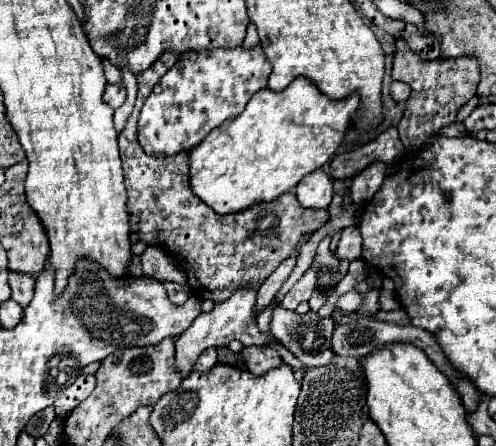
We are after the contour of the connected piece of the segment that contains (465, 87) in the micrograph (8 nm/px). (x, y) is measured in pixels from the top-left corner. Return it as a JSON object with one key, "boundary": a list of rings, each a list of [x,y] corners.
{"boundary":[[[395,36],[395,44],[393,80],[401,80],[411,86],[407,108],[397,130],[403,144],[419,144],[425,142],[431,134],[437,134],[443,126],[453,124],[459,108],[477,94],[479,62],[475,62],[471,56],[423,60],[407,46],[403,36]]]}

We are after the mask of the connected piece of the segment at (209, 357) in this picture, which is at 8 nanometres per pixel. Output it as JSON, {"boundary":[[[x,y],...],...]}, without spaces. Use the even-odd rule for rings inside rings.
{"boundary":[[[211,348],[211,350],[205,350],[205,352],[199,356],[199,360],[195,362],[195,370],[197,370],[197,372],[207,372],[207,370],[211,370],[215,364],[217,364],[217,350]]]}

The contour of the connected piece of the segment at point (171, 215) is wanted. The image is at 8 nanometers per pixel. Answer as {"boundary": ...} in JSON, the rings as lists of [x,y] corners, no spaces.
{"boundary":[[[161,58],[147,72],[137,76],[139,92],[137,92],[135,110],[127,122],[125,132],[119,136],[125,186],[127,186],[127,196],[129,196],[127,206],[129,206],[129,210],[137,210],[137,214],[139,214],[139,226],[141,226],[139,236],[141,236],[141,240],[147,244],[161,242],[163,248],[167,248],[169,252],[179,256],[179,260],[183,262],[183,268],[187,270],[187,278],[193,280],[195,292],[201,298],[209,298],[215,304],[219,304],[219,302],[225,302],[239,288],[247,288],[247,286],[259,288],[267,280],[267,276],[275,270],[275,266],[279,266],[279,262],[283,262],[283,258],[289,258],[293,254],[295,246],[307,234],[317,232],[329,220],[329,212],[303,208],[293,194],[283,194],[279,200],[255,204],[253,208],[243,210],[239,214],[219,216],[207,204],[203,204],[199,198],[195,198],[195,194],[189,188],[189,152],[153,158],[153,156],[147,156],[137,142],[137,120],[139,120],[141,106],[143,106],[145,98],[151,94],[153,86],[159,82],[159,78],[165,74],[165,70],[167,70],[167,60]]]}

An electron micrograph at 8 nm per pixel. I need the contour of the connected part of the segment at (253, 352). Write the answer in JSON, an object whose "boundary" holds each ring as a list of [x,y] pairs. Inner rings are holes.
{"boundary":[[[251,346],[251,348],[243,348],[241,352],[247,368],[251,374],[259,376],[271,368],[277,368],[277,366],[283,366],[283,358],[277,350],[269,348],[269,346]]]}

